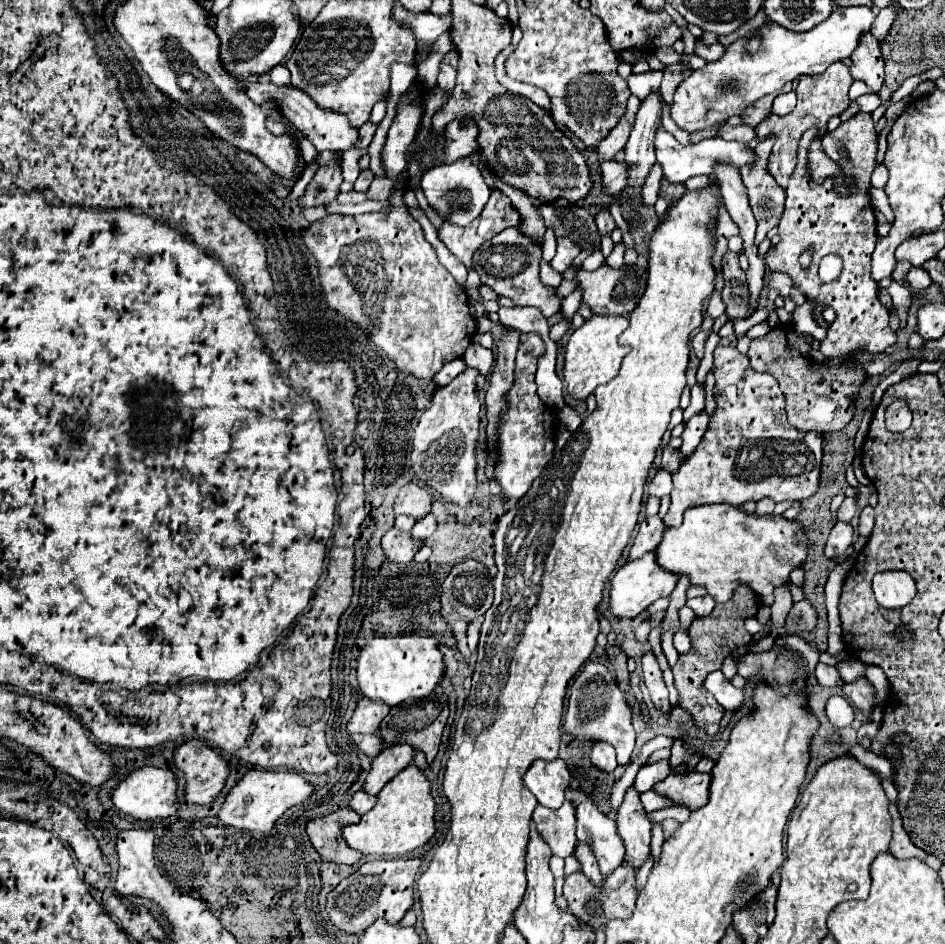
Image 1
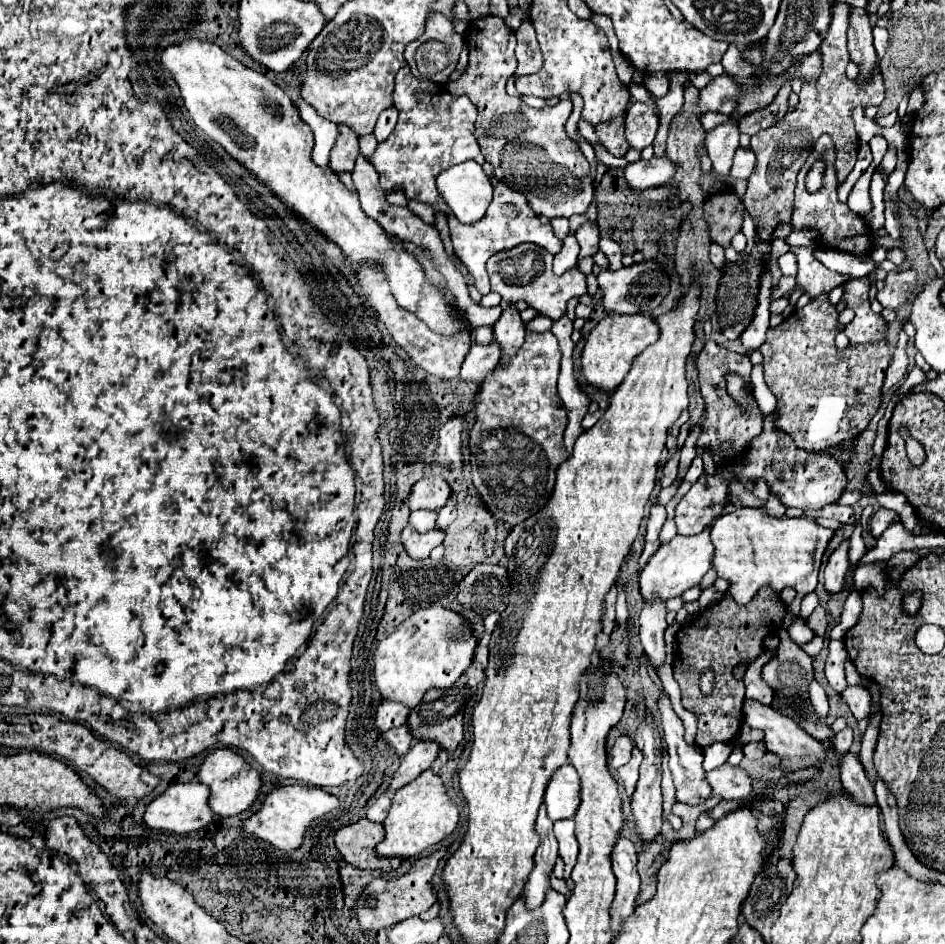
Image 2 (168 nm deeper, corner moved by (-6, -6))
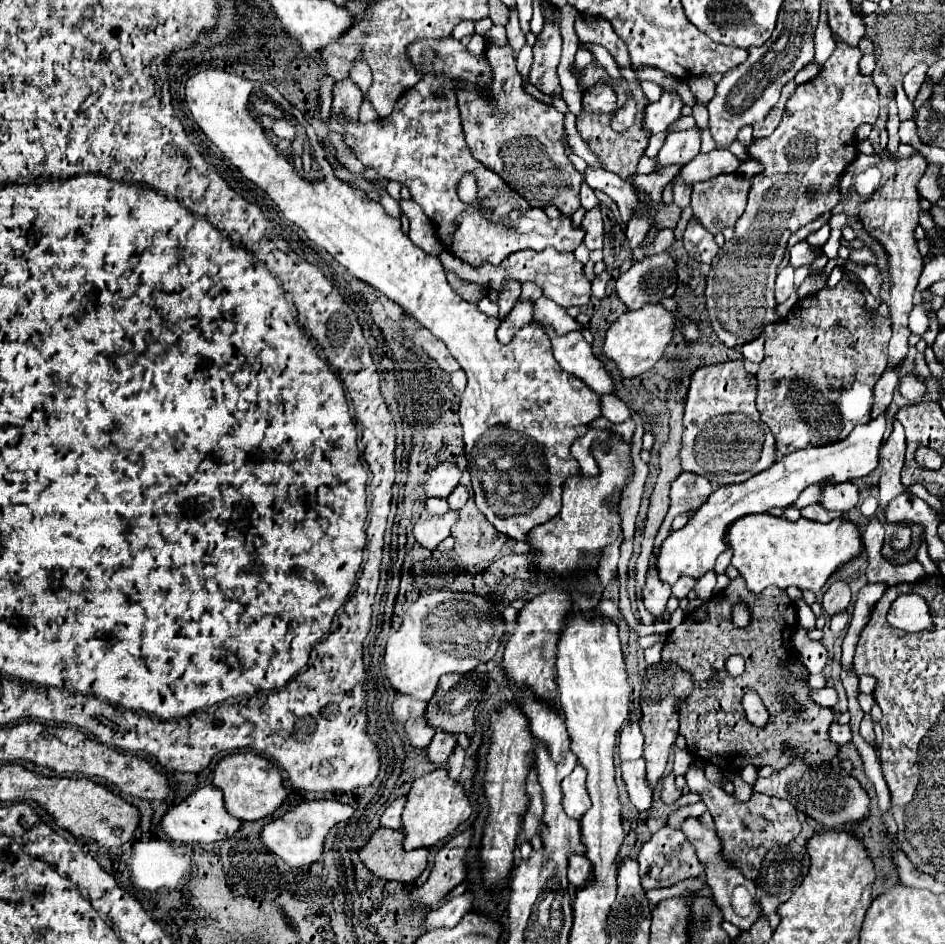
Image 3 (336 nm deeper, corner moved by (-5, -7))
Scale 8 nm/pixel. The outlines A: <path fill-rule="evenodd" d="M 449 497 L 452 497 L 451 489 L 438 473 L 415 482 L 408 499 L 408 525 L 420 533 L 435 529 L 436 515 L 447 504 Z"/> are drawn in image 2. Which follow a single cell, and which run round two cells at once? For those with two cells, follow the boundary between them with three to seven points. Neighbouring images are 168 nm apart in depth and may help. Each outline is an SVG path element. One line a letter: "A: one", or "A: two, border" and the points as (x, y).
A: two, border (410, 512), (415, 509), (428, 509), (436, 514)

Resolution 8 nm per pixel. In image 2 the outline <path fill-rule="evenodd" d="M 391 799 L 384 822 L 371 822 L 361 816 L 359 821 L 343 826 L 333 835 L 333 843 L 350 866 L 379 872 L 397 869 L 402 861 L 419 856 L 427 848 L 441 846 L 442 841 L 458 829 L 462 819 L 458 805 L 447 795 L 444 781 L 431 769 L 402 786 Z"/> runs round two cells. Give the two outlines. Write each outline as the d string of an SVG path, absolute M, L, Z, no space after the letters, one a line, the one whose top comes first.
M431 769L402 786L391 799L390 810L382 822L384 838L375 847L375 853L382 858L402 858L406 861L419 856L427 848L441 846L442 841L458 829L462 819L458 805L447 795L444 781Z
M361 816L348 826L343 826L333 835L333 843L342 859L350 866L361 870L386 872L397 869L402 858L382 858L375 853L375 847L384 838L382 823L371 822Z

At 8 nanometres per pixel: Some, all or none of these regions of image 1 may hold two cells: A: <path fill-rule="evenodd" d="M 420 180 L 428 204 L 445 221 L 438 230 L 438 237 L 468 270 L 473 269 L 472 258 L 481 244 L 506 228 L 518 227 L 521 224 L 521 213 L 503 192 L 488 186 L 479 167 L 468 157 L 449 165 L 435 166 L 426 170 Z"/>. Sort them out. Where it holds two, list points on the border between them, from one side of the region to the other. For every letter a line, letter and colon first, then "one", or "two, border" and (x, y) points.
A: two, border (492, 189), (479, 215), (467, 226), (445, 222)

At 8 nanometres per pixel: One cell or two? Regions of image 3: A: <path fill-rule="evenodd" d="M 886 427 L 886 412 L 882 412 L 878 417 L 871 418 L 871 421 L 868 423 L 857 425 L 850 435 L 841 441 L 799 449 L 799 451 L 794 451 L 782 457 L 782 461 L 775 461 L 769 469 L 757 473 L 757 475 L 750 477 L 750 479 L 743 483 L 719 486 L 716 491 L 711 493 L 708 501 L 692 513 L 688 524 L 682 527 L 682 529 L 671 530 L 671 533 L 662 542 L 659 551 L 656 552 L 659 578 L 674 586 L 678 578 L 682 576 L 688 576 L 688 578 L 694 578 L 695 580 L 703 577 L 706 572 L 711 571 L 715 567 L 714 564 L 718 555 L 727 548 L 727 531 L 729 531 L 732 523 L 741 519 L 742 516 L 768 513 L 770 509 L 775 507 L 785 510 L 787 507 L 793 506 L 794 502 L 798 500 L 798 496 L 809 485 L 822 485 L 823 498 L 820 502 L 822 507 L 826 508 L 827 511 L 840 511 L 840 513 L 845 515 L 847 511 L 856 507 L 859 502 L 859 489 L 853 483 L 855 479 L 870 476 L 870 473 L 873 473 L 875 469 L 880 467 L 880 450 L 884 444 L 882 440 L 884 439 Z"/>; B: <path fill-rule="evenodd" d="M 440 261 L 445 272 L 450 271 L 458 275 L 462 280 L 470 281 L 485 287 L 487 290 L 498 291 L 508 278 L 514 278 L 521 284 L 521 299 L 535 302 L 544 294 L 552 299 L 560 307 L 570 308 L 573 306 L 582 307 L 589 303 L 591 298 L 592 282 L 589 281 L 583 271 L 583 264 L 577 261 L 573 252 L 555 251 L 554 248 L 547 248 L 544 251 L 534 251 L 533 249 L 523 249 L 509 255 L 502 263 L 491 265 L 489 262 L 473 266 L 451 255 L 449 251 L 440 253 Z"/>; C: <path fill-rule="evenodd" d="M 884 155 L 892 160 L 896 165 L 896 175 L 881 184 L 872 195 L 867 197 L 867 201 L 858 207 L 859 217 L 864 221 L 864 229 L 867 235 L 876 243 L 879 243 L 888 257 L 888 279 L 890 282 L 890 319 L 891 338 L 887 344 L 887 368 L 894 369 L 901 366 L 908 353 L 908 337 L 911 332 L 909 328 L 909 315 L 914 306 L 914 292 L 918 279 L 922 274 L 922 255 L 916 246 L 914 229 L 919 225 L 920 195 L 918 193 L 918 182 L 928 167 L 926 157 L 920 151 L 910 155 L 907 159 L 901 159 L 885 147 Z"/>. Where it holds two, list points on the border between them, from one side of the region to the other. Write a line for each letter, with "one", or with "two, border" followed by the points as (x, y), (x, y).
A: two, border (852, 482), (844, 481), (833, 485), (822, 485)
B: two, border (522, 285), (525, 281), (533, 281), (542, 289), (543, 293)
C: one

